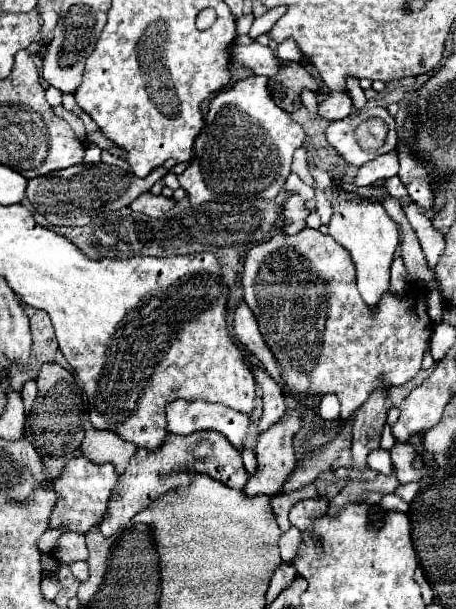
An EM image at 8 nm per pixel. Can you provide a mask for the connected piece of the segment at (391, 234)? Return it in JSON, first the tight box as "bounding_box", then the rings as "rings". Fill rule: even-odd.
{"bounding_box":[329,167,399,305],"rings":[[[333,167],[335,193],[329,199],[333,207],[333,217],[329,223],[329,235],[335,237],[353,257],[357,267],[357,287],[367,305],[377,305],[381,293],[389,289],[389,265],[393,261],[395,247],[399,245],[399,229],[395,221],[387,215],[379,197],[373,195],[347,195],[343,191],[343,173]]]}

